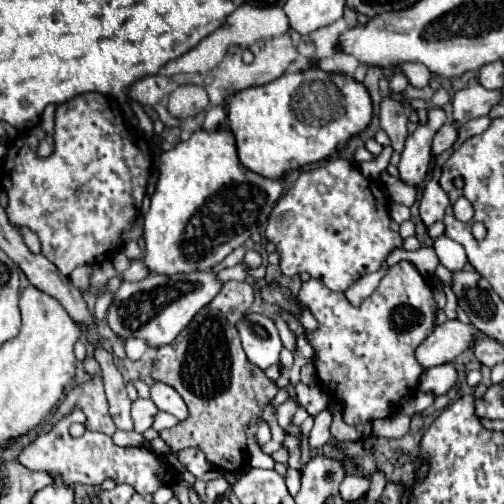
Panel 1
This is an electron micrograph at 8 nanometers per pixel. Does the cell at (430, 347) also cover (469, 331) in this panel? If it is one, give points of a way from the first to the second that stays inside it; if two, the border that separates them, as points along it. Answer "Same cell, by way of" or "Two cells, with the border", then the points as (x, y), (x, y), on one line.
Same cell, by way of (450, 343)

